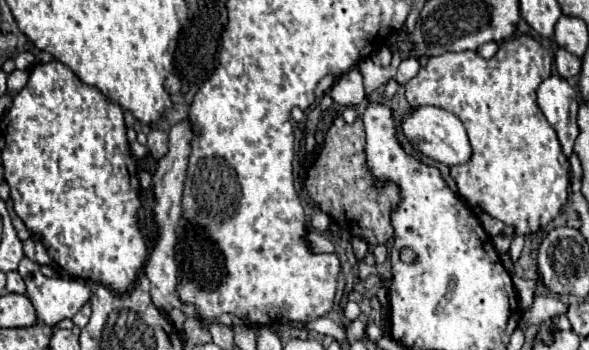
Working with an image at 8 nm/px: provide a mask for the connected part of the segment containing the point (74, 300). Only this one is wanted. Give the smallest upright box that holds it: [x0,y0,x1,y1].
[18,258,90,326]

